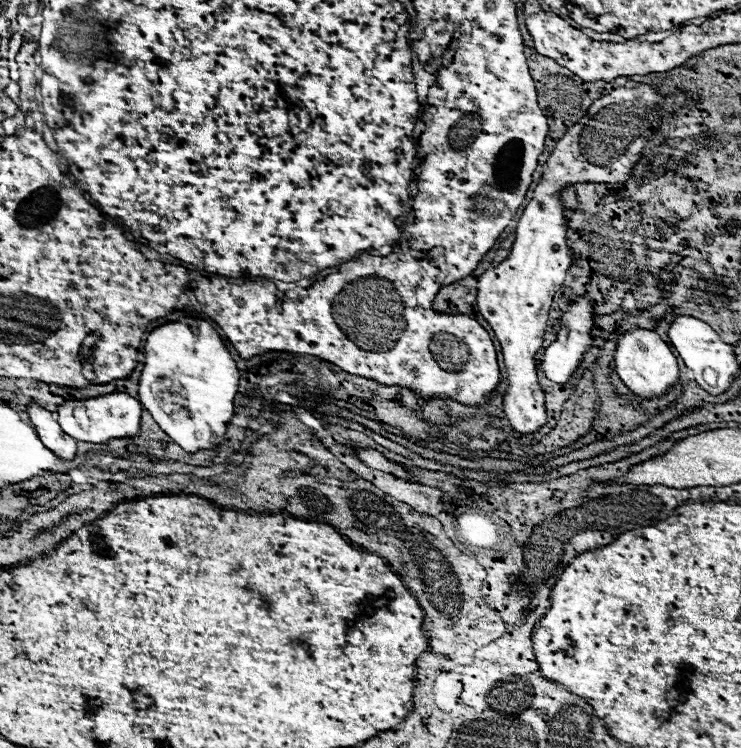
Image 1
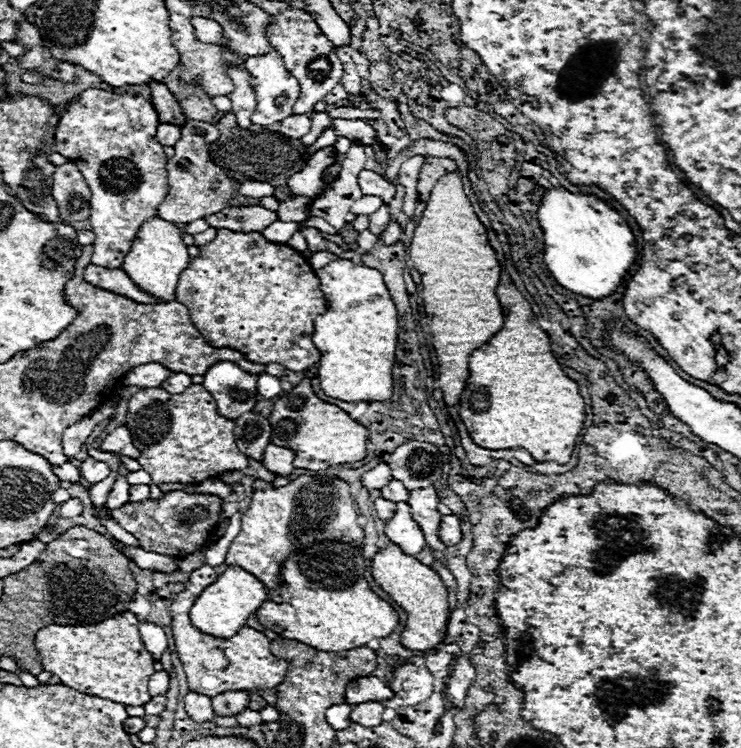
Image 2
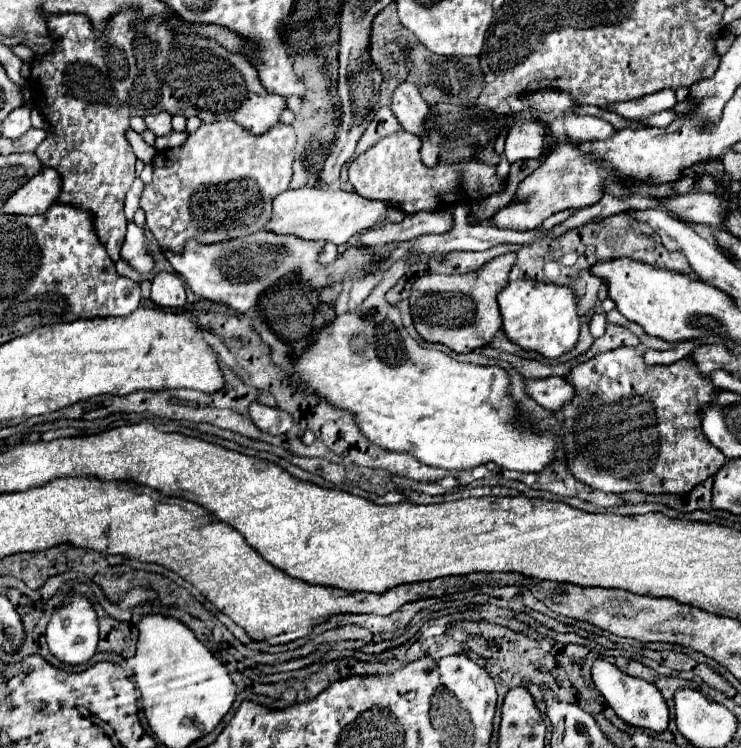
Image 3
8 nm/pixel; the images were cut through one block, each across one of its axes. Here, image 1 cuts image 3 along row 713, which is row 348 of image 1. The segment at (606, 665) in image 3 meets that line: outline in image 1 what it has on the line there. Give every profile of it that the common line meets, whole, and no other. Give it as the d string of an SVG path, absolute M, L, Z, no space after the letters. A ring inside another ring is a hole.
M634 328L618 336L616 352L614 352L616 372L622 382L638 396L662 396L670 386L678 382L678 364L676 356L670 352L668 344L652 330Z

